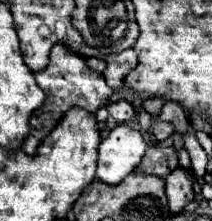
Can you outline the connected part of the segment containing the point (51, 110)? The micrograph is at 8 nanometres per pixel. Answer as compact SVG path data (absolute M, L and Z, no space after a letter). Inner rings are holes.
M53 47L49 67L45 71L37 73L35 79L37 79L37 85L47 95L47 99L45 99L45 105L33 113L29 139L25 139L25 147L21 147L27 155L37 155L37 147L41 145L41 141L51 133L53 127L57 127L57 123L65 117L65 113L69 109L81 107L81 109L95 115L99 107L109 105L109 97L113 95L113 89L107 87L103 75L91 71L79 55L67 53L63 47Z

